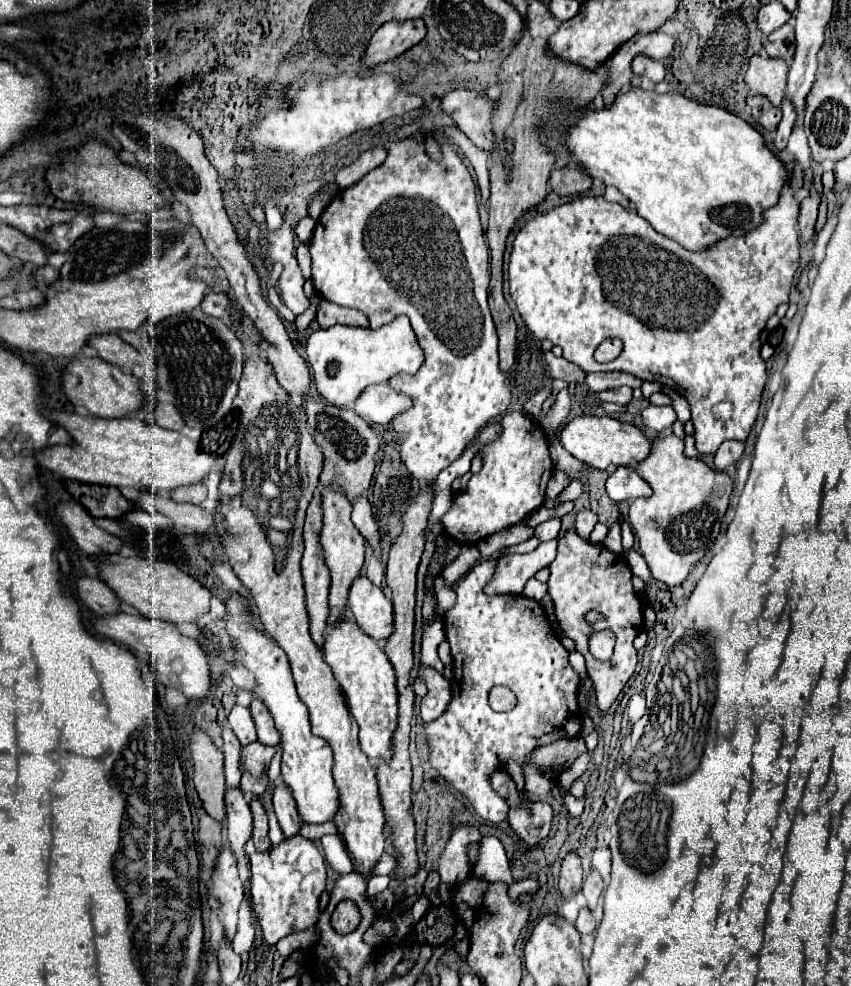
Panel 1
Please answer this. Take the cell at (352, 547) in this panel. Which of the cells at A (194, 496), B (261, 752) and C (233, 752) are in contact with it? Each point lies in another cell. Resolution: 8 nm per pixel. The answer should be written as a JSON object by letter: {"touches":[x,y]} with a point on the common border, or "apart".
{"A":"apart","B":"apart","C":"apart"}

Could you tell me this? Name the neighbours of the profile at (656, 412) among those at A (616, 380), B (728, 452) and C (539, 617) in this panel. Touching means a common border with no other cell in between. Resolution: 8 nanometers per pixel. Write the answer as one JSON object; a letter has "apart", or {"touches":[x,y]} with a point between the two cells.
{"A":"apart","B":"apart","C":"apart"}

